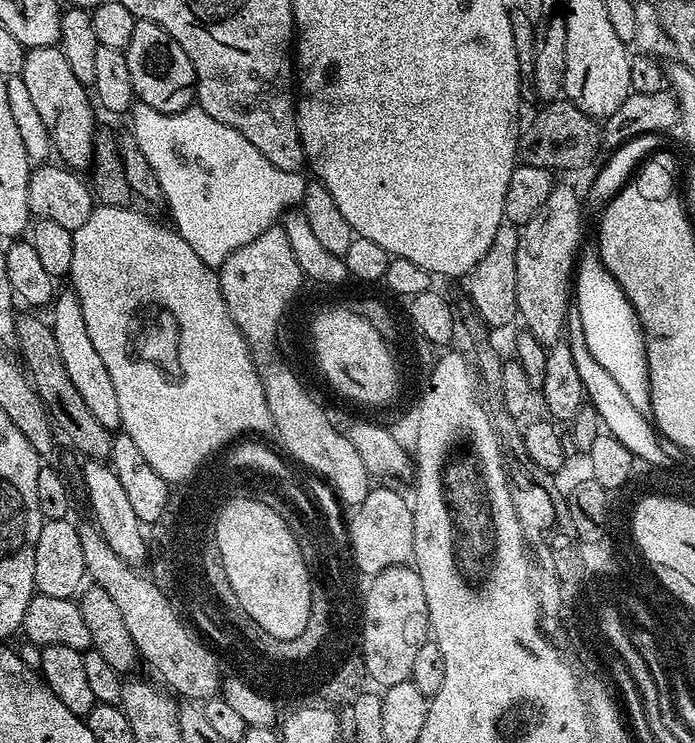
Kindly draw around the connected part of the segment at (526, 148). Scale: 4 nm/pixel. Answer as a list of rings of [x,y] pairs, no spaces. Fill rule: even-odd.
[[[567,98],[545,103],[536,118],[521,131],[517,157],[519,163],[542,166],[548,171],[576,170],[588,165],[602,144],[599,123],[578,110]]]

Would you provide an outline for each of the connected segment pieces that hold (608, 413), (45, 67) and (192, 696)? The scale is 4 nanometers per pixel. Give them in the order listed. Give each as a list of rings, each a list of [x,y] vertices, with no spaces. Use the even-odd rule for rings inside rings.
[[[578,324],[567,327],[566,343],[574,357],[574,366],[577,367],[578,374],[581,375],[585,397],[589,400],[589,403],[595,406],[605,431],[618,438],[630,450],[633,457],[636,457],[639,461],[642,459],[645,465],[649,466],[652,462],[664,460],[664,454],[661,451],[664,446],[663,441],[655,433],[650,434],[652,424],[649,417],[640,414],[631,405],[631,401],[627,400],[626,394],[619,389],[618,382],[615,382],[610,374],[606,374],[605,370],[594,362],[593,356],[589,353],[589,348],[586,346],[584,332]]]
[[[59,47],[27,49],[19,76],[26,82],[31,101],[34,102],[35,109],[49,132],[55,155],[60,155],[59,163],[73,170],[87,169],[92,163],[94,134],[98,127],[96,116],[92,113],[94,100],[86,85],[74,78]]]
[[[85,518],[76,524],[78,530],[78,542],[82,542],[82,558],[84,559],[84,570],[87,579],[93,585],[101,587],[110,594],[111,601],[118,606],[119,613],[133,638],[137,653],[162,676],[161,681],[173,693],[178,692],[190,702],[202,702],[219,693],[222,684],[222,675],[218,666],[219,657],[215,651],[207,644],[193,629],[189,621],[182,615],[181,609],[172,604],[170,598],[159,588],[155,582],[147,575],[140,573],[133,565],[126,563],[106,542],[106,538],[97,530],[95,523],[91,519]]]

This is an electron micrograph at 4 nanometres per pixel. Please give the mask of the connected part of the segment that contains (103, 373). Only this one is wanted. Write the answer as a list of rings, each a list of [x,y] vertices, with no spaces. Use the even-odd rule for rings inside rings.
[[[65,290],[55,297],[51,305],[50,323],[52,333],[58,342],[58,351],[62,353],[62,362],[66,366],[66,374],[70,374],[70,382],[78,390],[78,395],[86,401],[86,407],[109,430],[120,428],[120,411],[118,410],[118,393],[114,390],[114,382],[110,382],[110,373],[102,363],[98,350],[94,350],[94,342],[90,342],[90,333],[86,331],[86,318],[82,318],[82,306],[76,293]]]

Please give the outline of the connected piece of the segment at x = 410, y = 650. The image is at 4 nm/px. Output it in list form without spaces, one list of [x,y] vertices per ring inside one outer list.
[[[412,566],[382,570],[369,584],[363,593],[362,668],[380,686],[389,688],[411,677],[414,657],[430,638],[426,590],[422,590],[422,578]]]

